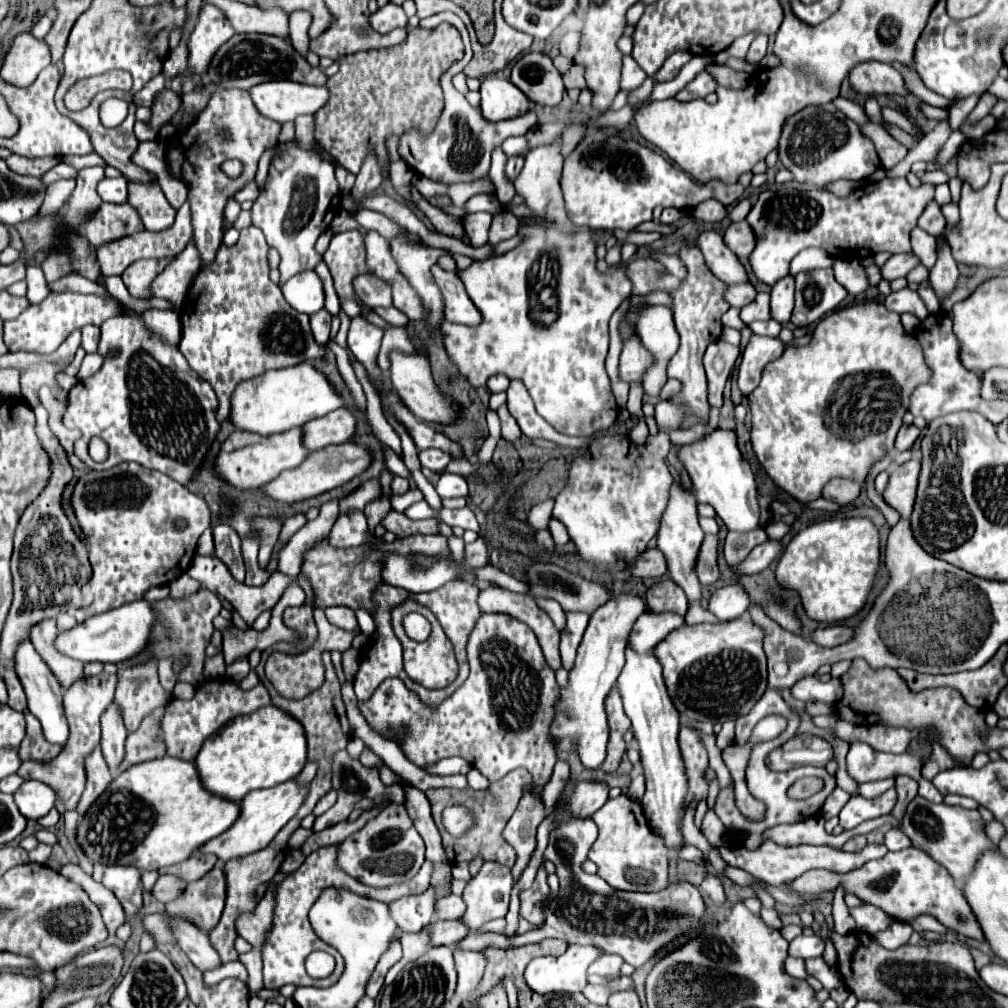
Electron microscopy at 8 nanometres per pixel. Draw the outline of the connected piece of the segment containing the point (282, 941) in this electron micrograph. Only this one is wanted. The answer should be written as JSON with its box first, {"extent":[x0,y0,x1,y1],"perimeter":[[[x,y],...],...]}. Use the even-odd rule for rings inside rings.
{"extent":[261,846,429,988],"perimeter":[[[329,846],[329,848],[321,848],[317,852],[313,852],[309,858],[305,858],[305,862],[301,864],[299,870],[295,870],[295,874],[289,874],[283,882],[279,882],[279,886],[275,888],[275,910],[273,910],[273,926],[265,936],[265,942],[261,946],[261,954],[263,954],[263,980],[265,980],[265,988],[281,988],[285,984],[295,984],[295,986],[319,986],[319,988],[327,988],[333,986],[341,972],[343,972],[343,958],[341,954],[335,954],[335,948],[331,948],[329,944],[325,944],[321,938],[317,938],[315,930],[311,930],[311,922],[309,922],[309,910],[311,906],[317,902],[317,898],[321,896],[321,890],[325,888],[347,888],[355,894],[361,894],[365,898],[373,898],[379,902],[395,902],[397,898],[403,896],[413,896],[413,894],[423,894],[429,888],[429,868],[423,864],[421,870],[417,872],[417,876],[413,876],[407,882],[401,882],[397,886],[387,886],[387,888],[369,888],[361,882],[357,882],[355,878],[345,874],[335,866],[335,854],[337,846]],[[313,950],[325,950],[329,952],[337,966],[335,972],[329,978],[323,980],[315,980],[305,972],[305,958],[313,952]]]}

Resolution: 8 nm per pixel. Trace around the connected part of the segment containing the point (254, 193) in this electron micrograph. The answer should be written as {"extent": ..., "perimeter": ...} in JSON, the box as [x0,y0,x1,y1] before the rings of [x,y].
{"extent":[235,179,259,204],"perimeter":[[[253,179],[247,183],[237,194],[235,194],[235,200],[242,204],[243,202],[250,200],[254,201],[259,195],[258,186],[256,180]]]}

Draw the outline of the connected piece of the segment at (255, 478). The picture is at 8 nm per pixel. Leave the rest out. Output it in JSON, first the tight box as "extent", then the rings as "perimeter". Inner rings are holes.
{"extent":[217,428,311,490],"perimeter":[[[293,428],[289,432],[281,434],[253,434],[247,430],[235,430],[227,442],[221,446],[219,458],[217,458],[217,474],[233,484],[239,490],[249,490],[249,488],[261,488],[275,480],[283,470],[297,468],[311,450],[303,444],[303,428]]]}

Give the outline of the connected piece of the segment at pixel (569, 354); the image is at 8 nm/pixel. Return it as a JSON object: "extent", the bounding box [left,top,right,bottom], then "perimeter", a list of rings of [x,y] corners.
{"extent":[439,138,631,436],"perimeter":[[[561,138],[551,144],[537,146],[525,154],[525,166],[513,182],[517,194],[525,198],[525,204],[551,222],[557,222],[557,228],[545,230],[533,222],[521,222],[519,234],[525,236],[523,244],[505,252],[503,256],[473,262],[463,272],[457,270],[451,254],[439,258],[439,264],[445,270],[455,272],[463,280],[469,298],[483,316],[479,326],[459,328],[453,324],[443,324],[441,332],[445,334],[445,348],[449,358],[457,364],[459,372],[467,376],[473,388],[485,386],[489,376],[501,372],[511,380],[521,380],[525,384],[529,396],[535,402],[537,414],[559,434],[593,436],[607,430],[615,422],[619,412],[615,396],[611,392],[609,376],[605,372],[605,356],[609,348],[609,318],[621,306],[621,302],[631,296],[631,280],[626,276],[626,264],[610,268],[605,274],[599,272],[595,268],[597,258],[591,230],[573,226],[565,216],[563,196],[559,188],[563,160],[565,158],[561,154]]]}

